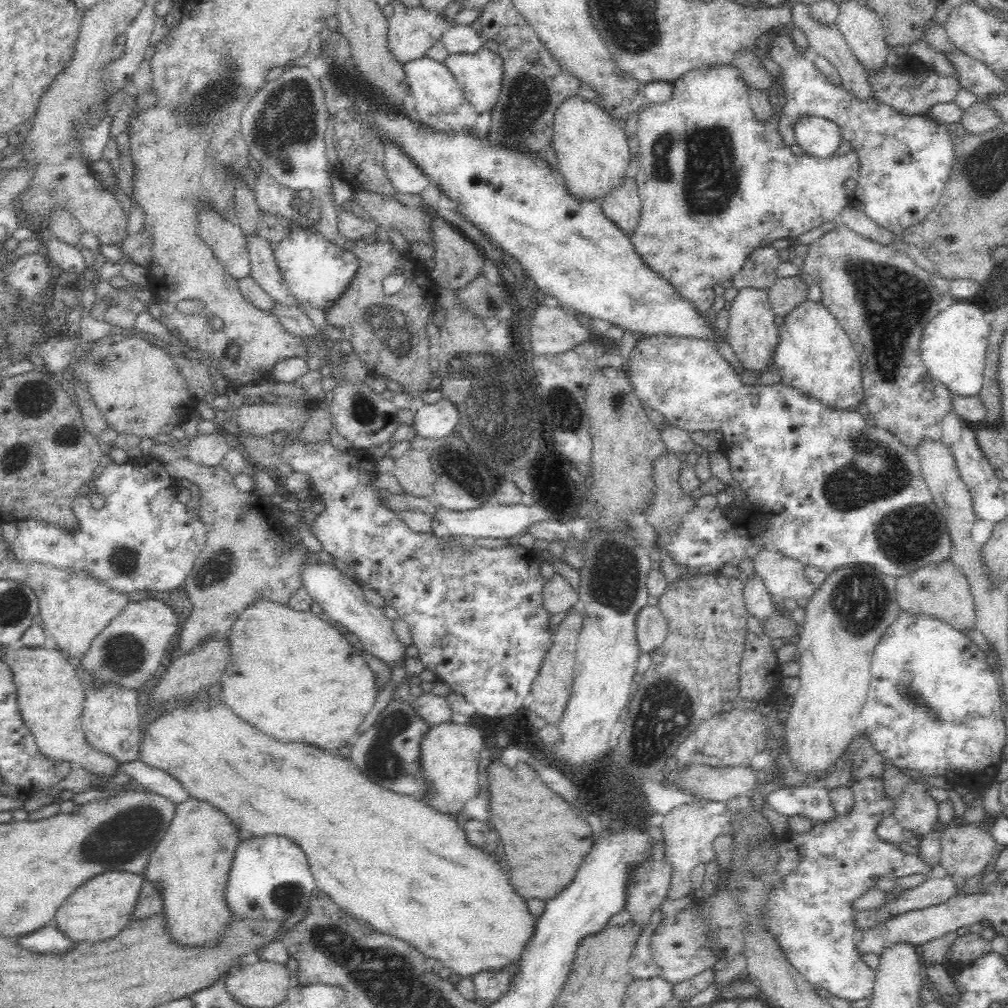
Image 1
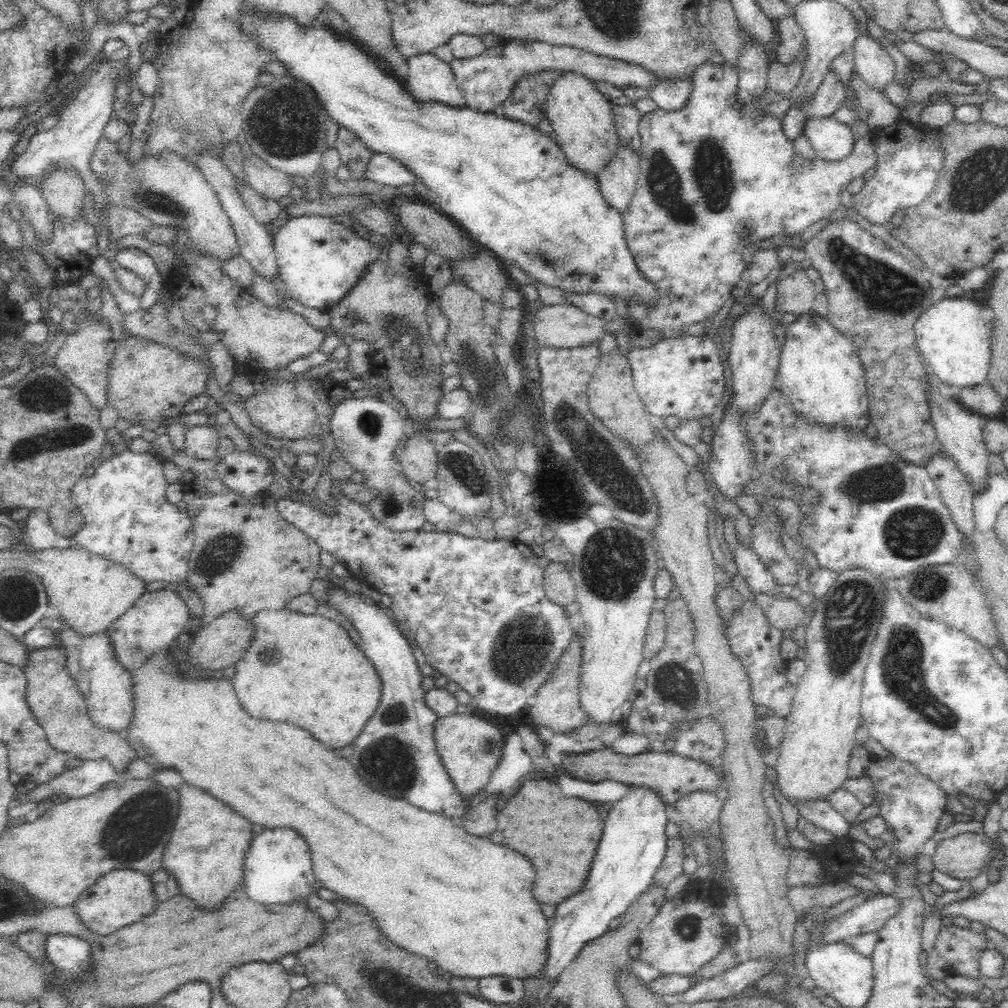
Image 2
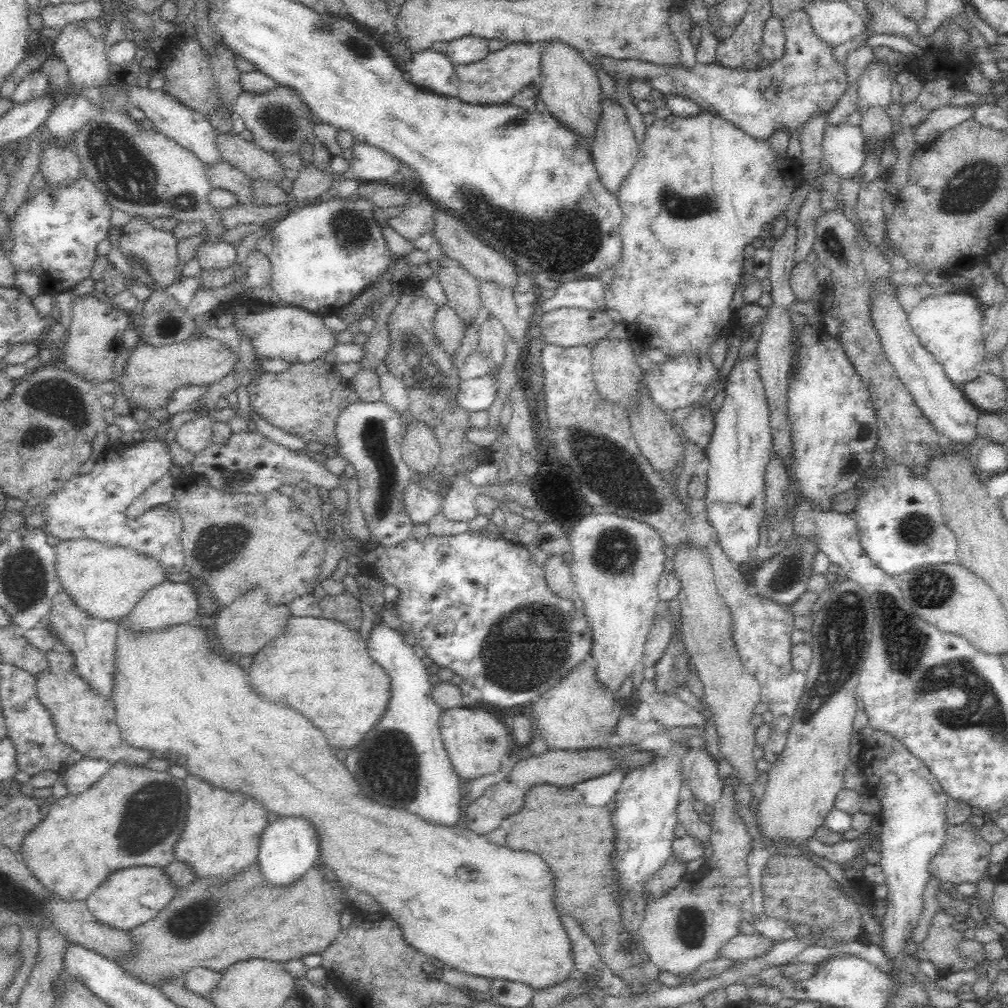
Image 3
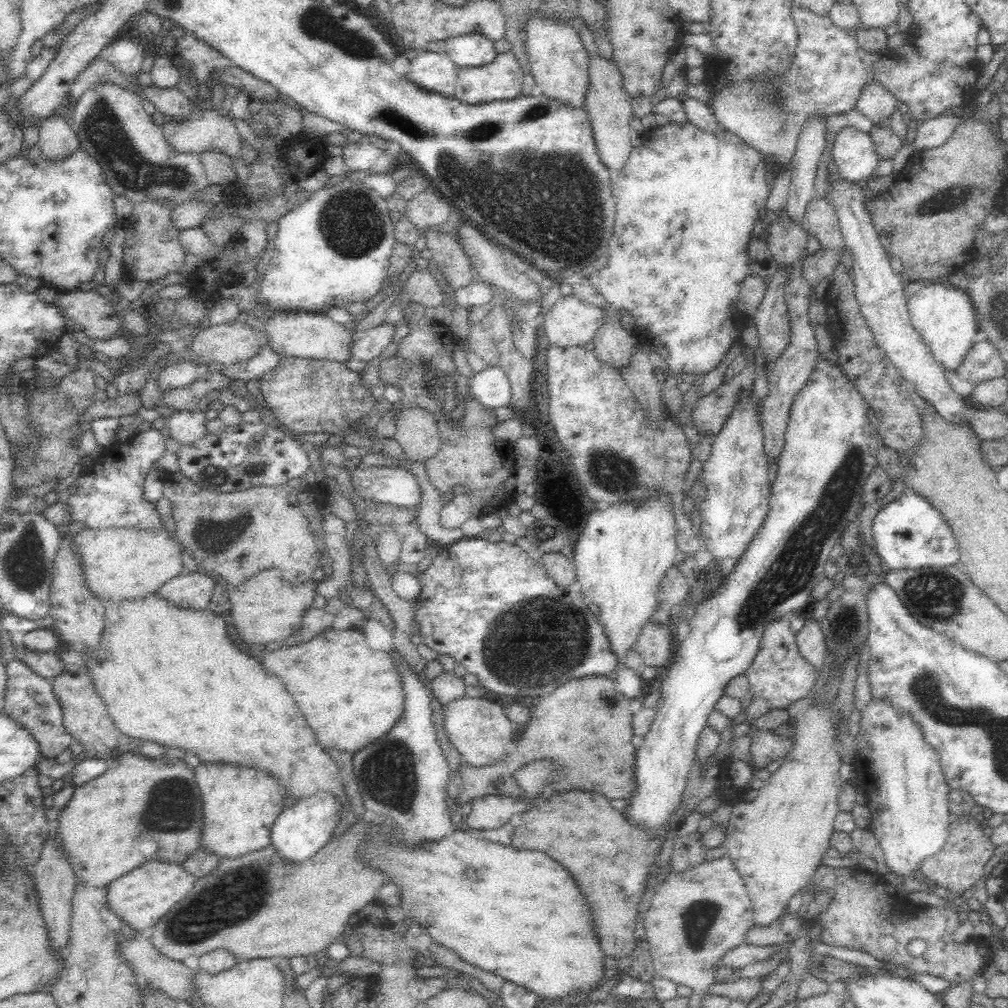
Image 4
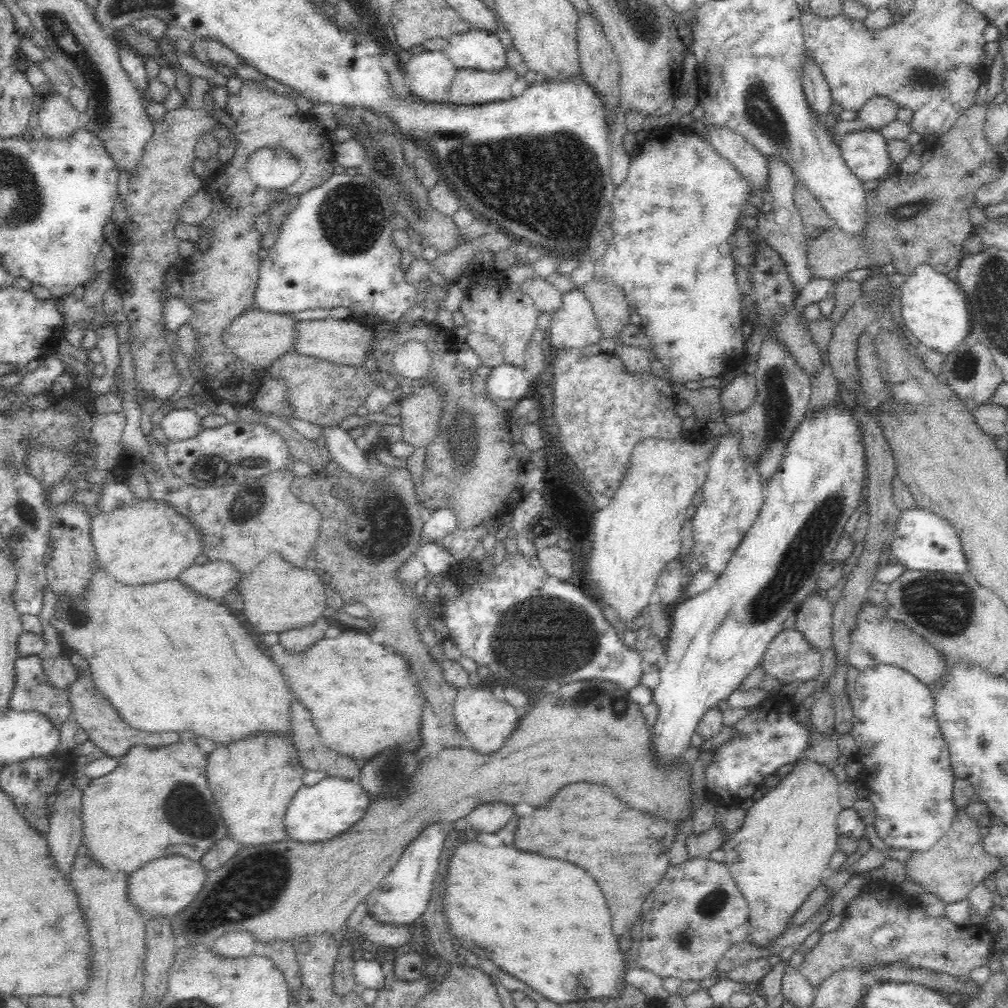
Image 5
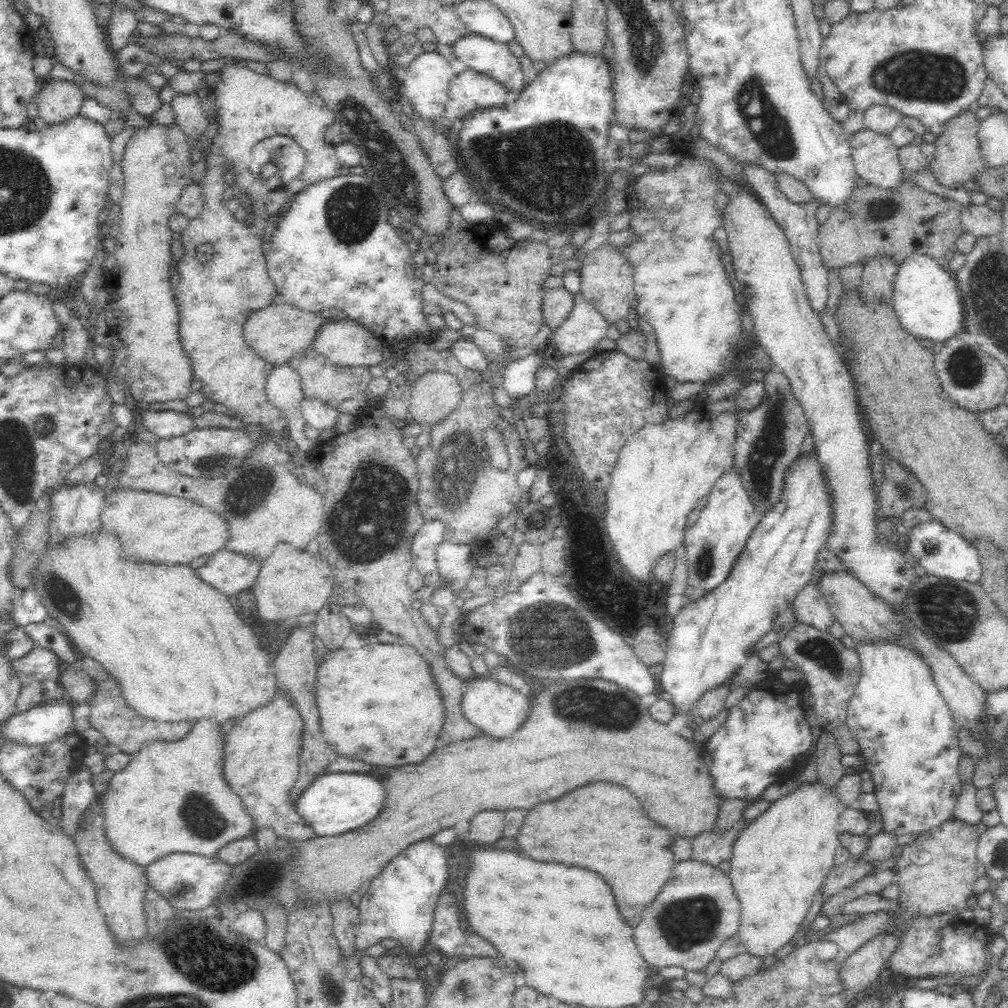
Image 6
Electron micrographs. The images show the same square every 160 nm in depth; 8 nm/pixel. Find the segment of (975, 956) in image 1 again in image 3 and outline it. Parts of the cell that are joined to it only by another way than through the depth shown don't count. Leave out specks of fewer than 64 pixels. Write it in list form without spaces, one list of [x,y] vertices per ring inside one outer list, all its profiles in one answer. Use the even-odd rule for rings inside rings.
[[[940,908],[932,916],[926,938],[916,945],[911,958],[920,962],[932,961],[939,970],[943,969],[946,972],[972,970],[976,959],[965,956],[956,949],[963,936],[962,919]]]

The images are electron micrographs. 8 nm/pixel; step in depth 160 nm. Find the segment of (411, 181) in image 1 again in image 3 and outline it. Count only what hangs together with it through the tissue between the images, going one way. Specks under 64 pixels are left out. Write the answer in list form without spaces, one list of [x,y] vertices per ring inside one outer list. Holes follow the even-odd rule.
[[[356,141],[352,149],[349,176],[360,182],[390,182],[399,172],[398,159],[376,146]]]

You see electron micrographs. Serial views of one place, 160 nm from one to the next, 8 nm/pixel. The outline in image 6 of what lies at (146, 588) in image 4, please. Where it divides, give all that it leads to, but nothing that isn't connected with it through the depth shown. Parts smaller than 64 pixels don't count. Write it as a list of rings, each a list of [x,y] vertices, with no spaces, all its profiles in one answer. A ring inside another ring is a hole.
[[[132,487],[115,488],[106,496],[105,505],[100,516],[102,525],[112,527],[120,533],[124,551],[138,561],[189,564],[198,556],[210,556],[224,549],[230,540],[230,523],[216,510],[204,506],[204,503],[186,497],[138,490]]]

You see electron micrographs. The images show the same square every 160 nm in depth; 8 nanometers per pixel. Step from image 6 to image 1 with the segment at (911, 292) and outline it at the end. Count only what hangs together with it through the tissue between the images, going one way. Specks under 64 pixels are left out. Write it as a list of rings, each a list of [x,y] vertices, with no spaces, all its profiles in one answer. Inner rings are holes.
[[[953,302],[946,310],[938,312],[922,330],[919,351],[924,366],[951,394],[972,396],[978,395],[982,389],[991,329],[991,324],[984,320],[984,313],[976,304]]]

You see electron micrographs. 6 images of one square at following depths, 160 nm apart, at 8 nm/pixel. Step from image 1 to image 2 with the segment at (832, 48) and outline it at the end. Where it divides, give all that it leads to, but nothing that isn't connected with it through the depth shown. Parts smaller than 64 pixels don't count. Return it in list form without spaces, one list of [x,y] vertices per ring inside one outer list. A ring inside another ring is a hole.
[[[852,72],[850,85],[856,89],[860,107],[864,110],[869,131],[889,129],[900,119],[901,109],[890,102],[883,93],[872,90],[859,76]]]

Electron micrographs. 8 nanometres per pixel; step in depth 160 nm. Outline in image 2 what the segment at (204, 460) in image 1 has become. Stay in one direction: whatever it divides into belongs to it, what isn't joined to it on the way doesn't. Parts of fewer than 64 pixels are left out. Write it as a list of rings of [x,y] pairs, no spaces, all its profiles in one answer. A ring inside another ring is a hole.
[[[210,424],[189,427],[185,431],[183,449],[198,459],[214,459],[217,456],[217,442],[220,438],[217,430]]]

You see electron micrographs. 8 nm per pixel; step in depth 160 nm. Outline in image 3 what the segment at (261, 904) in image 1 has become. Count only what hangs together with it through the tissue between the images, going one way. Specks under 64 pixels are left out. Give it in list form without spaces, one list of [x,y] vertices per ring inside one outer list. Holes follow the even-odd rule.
[[[300,815],[277,817],[262,834],[258,860],[264,877],[276,885],[285,885],[300,878],[312,866],[319,864],[320,842],[319,830],[310,819]]]

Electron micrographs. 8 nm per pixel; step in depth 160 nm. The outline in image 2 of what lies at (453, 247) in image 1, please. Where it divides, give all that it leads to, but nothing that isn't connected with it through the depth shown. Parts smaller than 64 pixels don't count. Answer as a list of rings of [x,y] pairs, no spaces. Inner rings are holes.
[[[483,252],[478,259],[447,264],[451,267],[451,276],[462,277],[466,285],[481,296],[483,302],[491,302],[500,307],[504,304],[508,275],[505,268],[501,268],[498,261],[487,252]]]

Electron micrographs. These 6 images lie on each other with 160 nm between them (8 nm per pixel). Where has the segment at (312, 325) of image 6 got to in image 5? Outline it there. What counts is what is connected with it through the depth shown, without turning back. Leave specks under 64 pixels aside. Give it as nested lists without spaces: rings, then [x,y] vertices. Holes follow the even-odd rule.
[[[252,309],[232,321],[230,328],[226,330],[227,336],[224,336],[224,342],[236,356],[262,370],[272,366],[284,354],[294,351],[298,338],[296,326],[298,320],[294,316]]]

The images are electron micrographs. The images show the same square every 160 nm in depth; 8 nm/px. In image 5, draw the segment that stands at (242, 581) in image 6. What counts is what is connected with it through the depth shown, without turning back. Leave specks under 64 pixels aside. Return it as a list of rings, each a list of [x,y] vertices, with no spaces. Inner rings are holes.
[[[210,561],[205,564],[192,565],[184,569],[178,576],[185,586],[191,587],[199,594],[222,600],[234,588],[238,588],[240,580],[246,574],[240,572],[240,567],[230,561]]]

